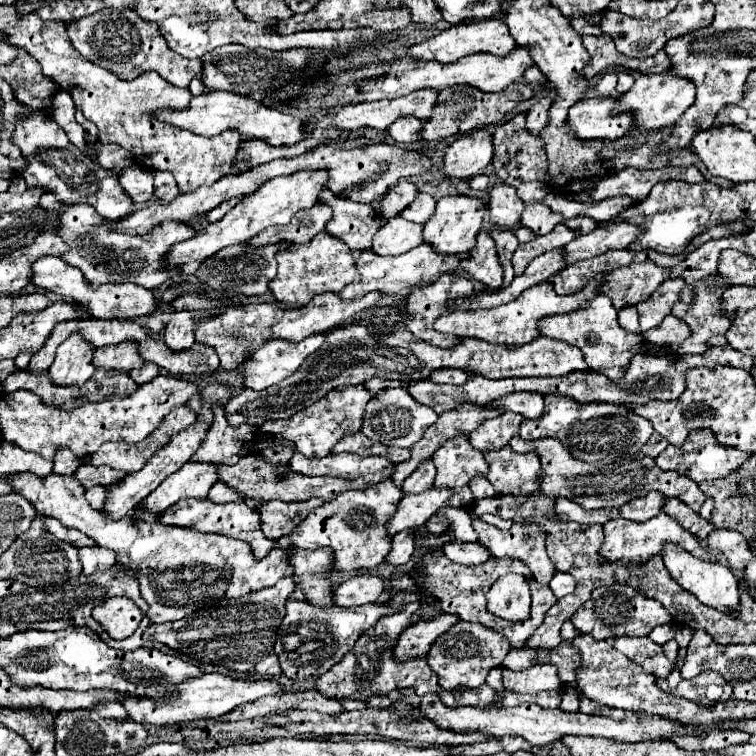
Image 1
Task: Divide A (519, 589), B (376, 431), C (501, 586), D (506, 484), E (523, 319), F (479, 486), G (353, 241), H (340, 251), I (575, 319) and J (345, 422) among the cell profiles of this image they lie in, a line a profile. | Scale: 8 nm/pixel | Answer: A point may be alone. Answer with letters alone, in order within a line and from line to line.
A C
B
D
E
F
G
H
I
J

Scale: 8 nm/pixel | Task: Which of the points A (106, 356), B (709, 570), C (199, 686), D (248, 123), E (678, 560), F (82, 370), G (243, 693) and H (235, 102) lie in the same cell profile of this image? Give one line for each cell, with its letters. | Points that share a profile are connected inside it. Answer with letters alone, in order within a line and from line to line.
A
B E
C G
D H
F

